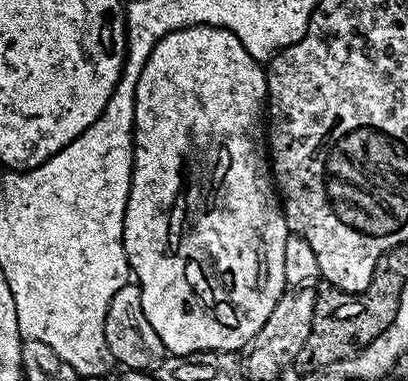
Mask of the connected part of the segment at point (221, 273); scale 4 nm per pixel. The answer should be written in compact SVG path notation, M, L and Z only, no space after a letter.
M198 24L198 25L196 25L196 27L195 27L195 28L179 28L179 30L177 30L177 31L176 31L176 32L171 32L171 33L170 33L170 34L166 34L166 35L165 35L165 36L164 36L164 37L162 37L162 39L160 39L160 40L159 40L159 42L158 42L158 43L156 43L156 45L155 45L155 46L154 46L154 50L153 50L153 51L152 51L152 53L151 53L151 54L150 54L150 58L146 58L146 66L142 66L142 74L141 74L141 75L140 75L140 77L139 77L139 78L138 78L138 86L137 86L137 87L136 87L136 101L135 101L135 102L134 102L134 122L135 122L135 123L136 123L136 125L135 125L135 126L134 126L134 127L132 127L132 185L131 185L131 186L130 186L130 194L129 194L129 195L128 195L128 205L127 205L127 206L126 206L126 210L125 210L125 211L124 211L124 249L125 249L125 250L126 250L126 258L127 258L127 259L128 259L128 267L129 267L129 269L130 269L130 272L131 272L131 275L132 275L132 276L133 276L133 277L134 277L134 280L135 280L135 283L137 283L137 284L139 284L139 286L140 286L140 297L141 297L141 298L142 298L142 310L143 310L143 311L144 311L144 313L145 313L145 314L146 314L146 318L147 318L147 319L148 319L148 321L149 321L149 322L150 322L150 326L154 326L154 334L158 334L158 338L162 338L162 342L163 342L163 343L164 343L164 347L165 347L165 349L167 349L167 351L168 351L168 352L169 352L169 353L171 353L171 355L174 355L174 356L185 356L185 355L186 355L186 354L190 354L190 353L191 353L191 352L236 352L236 351L237 351L237 350L240 350L240 347L242 347L242 346L243 346L243 344L244 344L244 346L243 346L243 348L244 348L244 347L245 347L245 346L248 346L248 345L251 345L251 343L252 343L252 341L253 341L253 340L254 340L254 338L255 338L255 336L256 336L256 335L257 335L257 334L258 334L258 332L259 332L259 331L260 331L260 330L262 330L262 326L263 326L263 324L264 324L264 323L265 323L265 322L266 322L266 320L267 320L267 318L268 318L268 317L270 317L270 312L271 312L271 310L273 310L273 309L274 309L274 308L275 308L275 303L276 303L276 302L278 302L278 300L279 300L279 299L280 299L280 298L282 298L282 296L283 296L283 294L284 294L284 292L285 292L285 289L286 289L286 242L287 242L287 241L288 241L288 238L289 238L289 235L290 235L290 233L289 233L289 231L288 231L288 223L287 223L287 222L286 222L286 218L285 218L285 217L284 217L284 210L283 210L283 207L282 207L282 201L281 201L281 199L280 199L280 197L279 197L279 195L278 195L278 189L277 189L277 187L276 187L276 185L275 185L275 183L274 183L274 177L273 177L273 175L272 175L272 173L271 173L271 171L270 171L270 160L269 160L269 157L268 157L268 156L267 156L267 155L266 155L266 148L265 148L265 145L264 145L264 144L263 144L263 143L262 143L262 132L261 132L261 128L262 128L262 113L263 113L263 112L264 112L264 111L265 111L265 108L266 108L266 72L265 72L265 69L264 69L264 68L263 68L263 67L262 67L262 64L261 64L261 61L259 61L259 60L255 60L255 59L254 59L254 58L253 58L253 57L252 57L252 55L250 55L250 53L248 53L248 52L247 52L247 50L246 50L246 49L245 49L245 48L244 48L244 47L243 47L243 46L242 46L242 42L238 42L238 38L237 38L237 37L236 37L236 36L235 36L235 35L234 35L234 34L233 34L233 33L232 33L232 32L231 32L231 31L230 31L230 30L226 30L226 29L225 29L225 28L209 28L209 27L208 27L208 25L207 25L207 24Z

